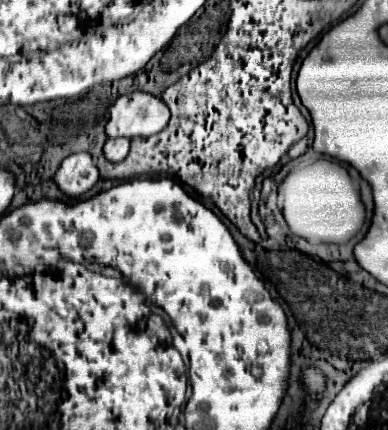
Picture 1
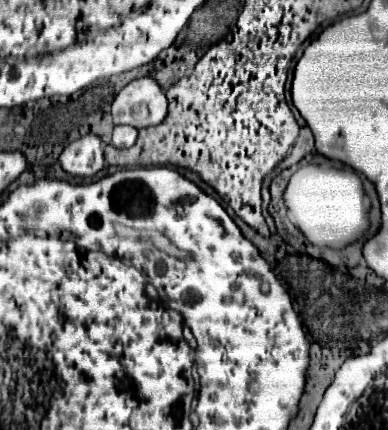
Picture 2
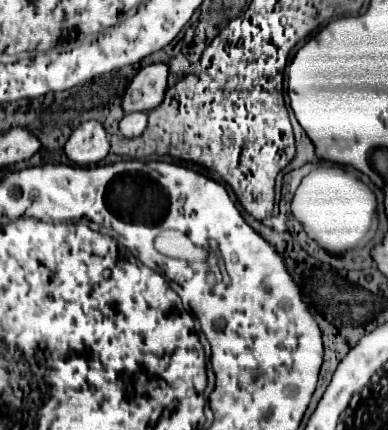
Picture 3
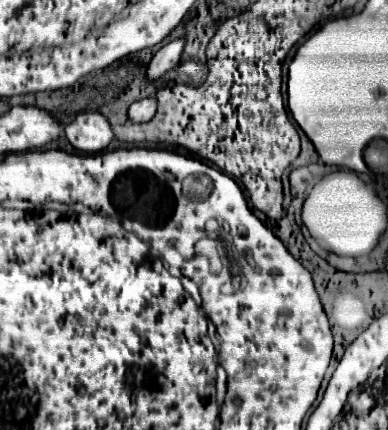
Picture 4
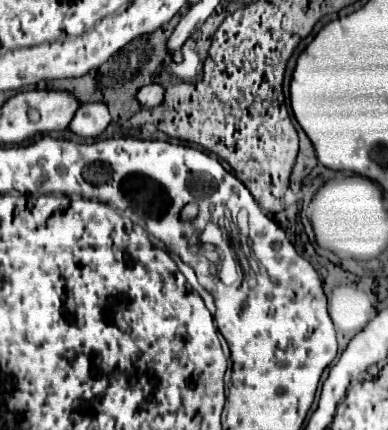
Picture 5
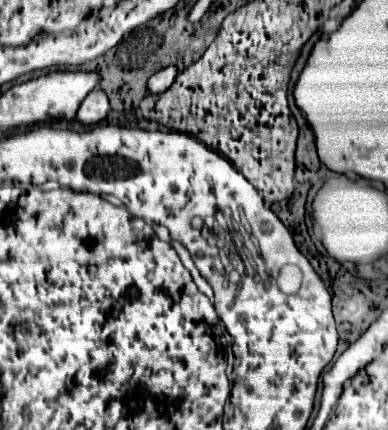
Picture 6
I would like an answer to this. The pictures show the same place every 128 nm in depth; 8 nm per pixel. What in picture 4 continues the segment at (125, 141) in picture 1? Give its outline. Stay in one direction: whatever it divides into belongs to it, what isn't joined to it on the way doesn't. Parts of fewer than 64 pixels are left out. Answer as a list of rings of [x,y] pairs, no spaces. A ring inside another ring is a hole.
[[[142,98],[134,102],[128,110],[128,116],[132,122],[148,122],[156,112],[156,100],[154,98]]]

